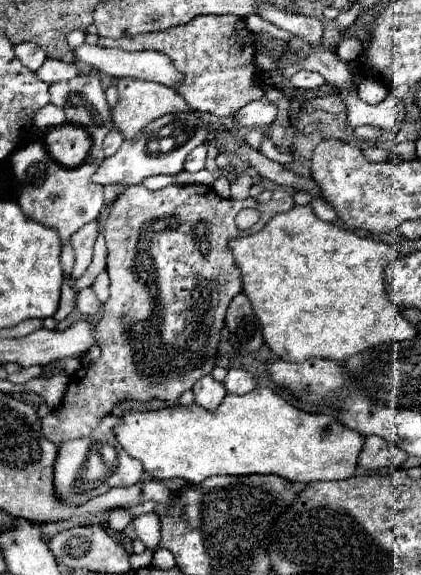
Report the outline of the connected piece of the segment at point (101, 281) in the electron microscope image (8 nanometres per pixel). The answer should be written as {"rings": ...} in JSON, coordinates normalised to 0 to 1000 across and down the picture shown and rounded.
{"rings":[[[245,471],[245,475],[226,485],[221,506],[230,510],[230,517],[235,517],[240,527],[254,523],[254,517],[259,517],[259,482],[254,482],[254,471]]]}

